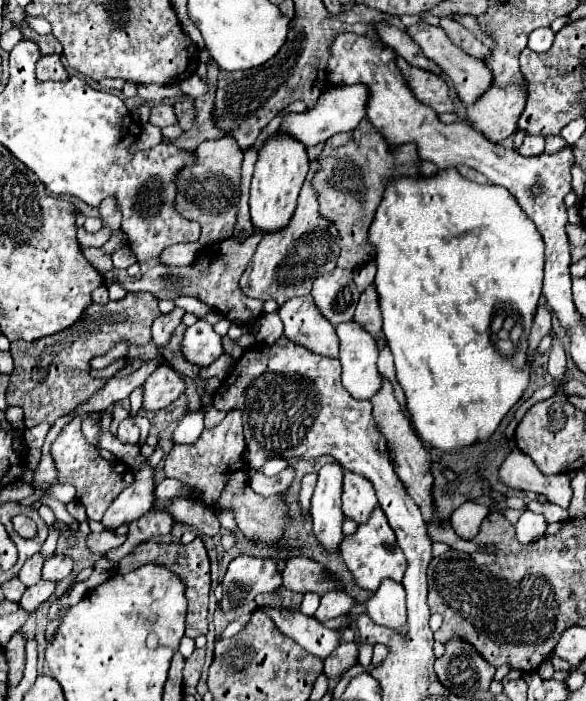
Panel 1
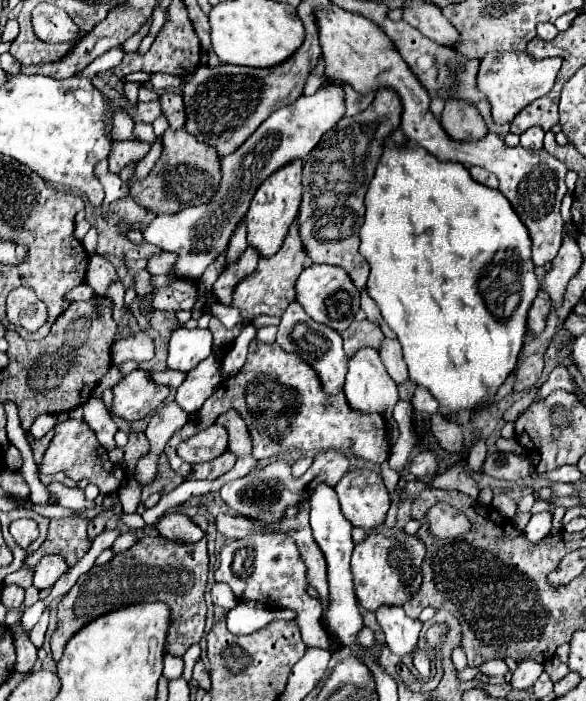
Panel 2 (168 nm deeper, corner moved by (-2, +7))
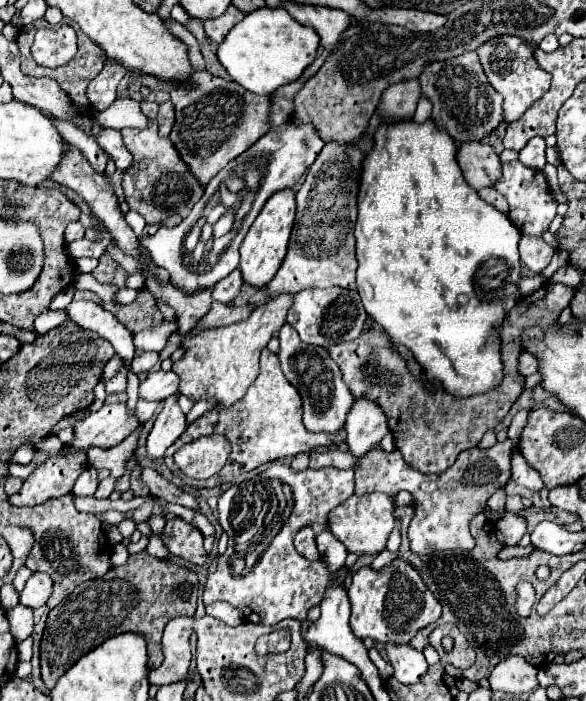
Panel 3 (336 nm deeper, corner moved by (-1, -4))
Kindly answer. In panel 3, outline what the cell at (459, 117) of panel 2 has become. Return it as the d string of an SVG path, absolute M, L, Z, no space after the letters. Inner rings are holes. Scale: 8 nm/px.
M465 141L457 145L457 163L475 189L493 185L501 177L501 161L489 143Z

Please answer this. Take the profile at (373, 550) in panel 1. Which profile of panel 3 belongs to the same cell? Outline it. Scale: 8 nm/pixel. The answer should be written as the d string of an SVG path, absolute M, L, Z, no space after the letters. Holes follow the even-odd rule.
M395 559L379 571L361 567L353 575L347 593L351 599L351 629L361 639L369 637L381 643L409 643L417 629L435 623L441 615L441 605L425 587L419 571L403 559Z

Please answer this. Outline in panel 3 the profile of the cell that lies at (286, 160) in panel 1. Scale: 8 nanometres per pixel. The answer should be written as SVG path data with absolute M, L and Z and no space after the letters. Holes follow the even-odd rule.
M293 189L277 191L265 203L263 211L257 215L255 223L251 225L251 231L245 235L245 241L241 247L241 265L239 265L245 283L259 289L259 287L265 287L273 279L273 275L277 273L277 269L281 267L281 261L285 257L293 221L295 221L295 191Z

